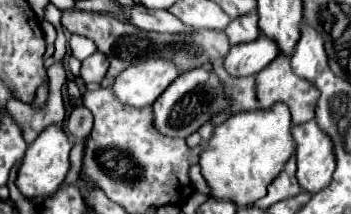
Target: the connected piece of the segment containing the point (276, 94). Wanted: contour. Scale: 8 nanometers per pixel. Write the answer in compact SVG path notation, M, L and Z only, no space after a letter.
M279 54L267 68L255 76L255 90L259 108L271 108L277 102L283 102L291 110L293 124L305 124L313 120L315 100L319 98L317 88L299 80L291 72L291 58Z

